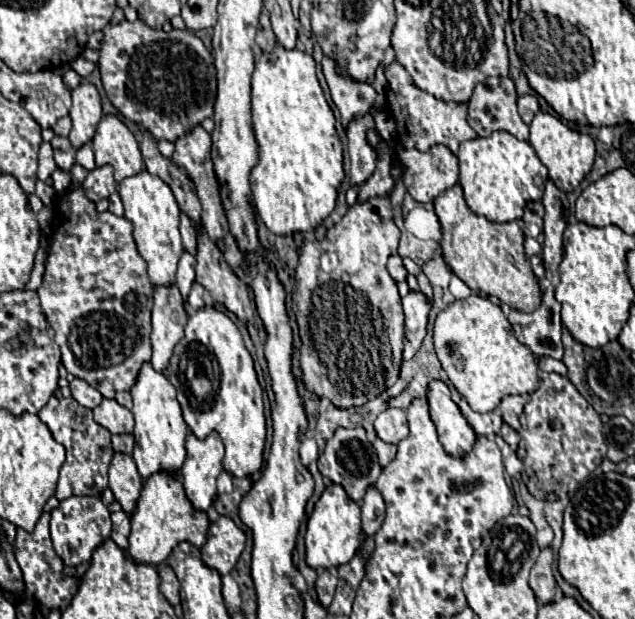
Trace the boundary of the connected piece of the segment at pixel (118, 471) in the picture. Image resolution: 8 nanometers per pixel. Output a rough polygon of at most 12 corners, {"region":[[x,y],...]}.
{"region":[[114,453],[108,477],[126,515],[136,511],[142,479],[134,459]]}

